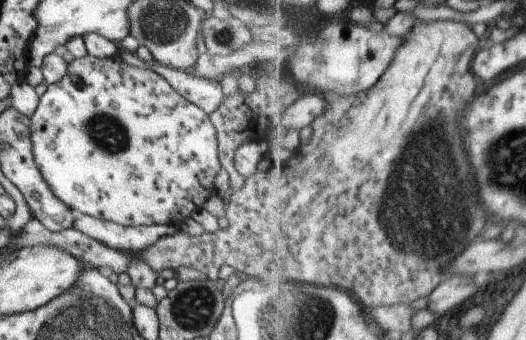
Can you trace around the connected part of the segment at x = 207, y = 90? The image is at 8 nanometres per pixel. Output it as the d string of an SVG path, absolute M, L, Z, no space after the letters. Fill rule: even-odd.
M122 51L117 55L128 65L148 69L160 75L181 97L207 115L213 113L222 102L223 93L219 81L195 75L191 70L163 66L159 62L143 63L136 54Z

